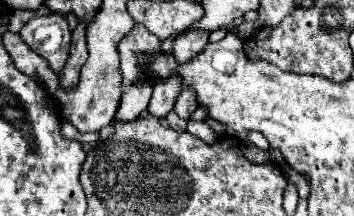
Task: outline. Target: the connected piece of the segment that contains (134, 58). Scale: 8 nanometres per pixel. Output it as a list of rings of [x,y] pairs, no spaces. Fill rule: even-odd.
[[[136,24],[132,28],[132,34],[128,34],[118,44],[118,50],[120,50],[122,84],[130,86],[144,72],[144,66],[140,64],[140,56],[154,56],[154,54],[158,54],[162,50],[162,42],[152,32],[148,32],[144,26]]]

